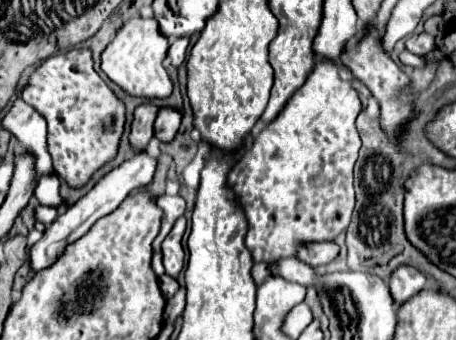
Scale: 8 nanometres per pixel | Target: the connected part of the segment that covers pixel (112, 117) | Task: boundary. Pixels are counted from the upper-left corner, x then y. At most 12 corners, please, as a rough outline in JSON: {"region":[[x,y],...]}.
{"region":[[88,48],[44,60],[20,98],[70,188],[116,158],[126,108]]}

